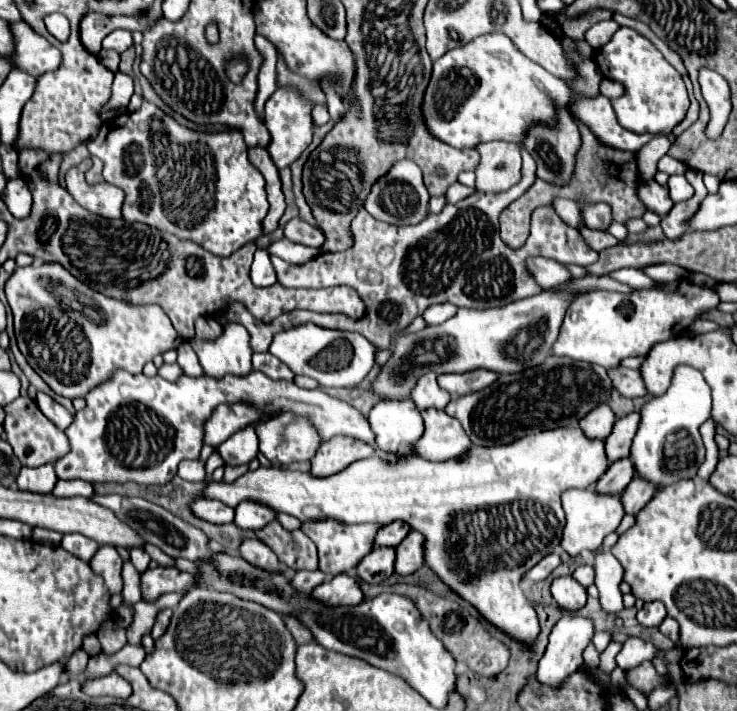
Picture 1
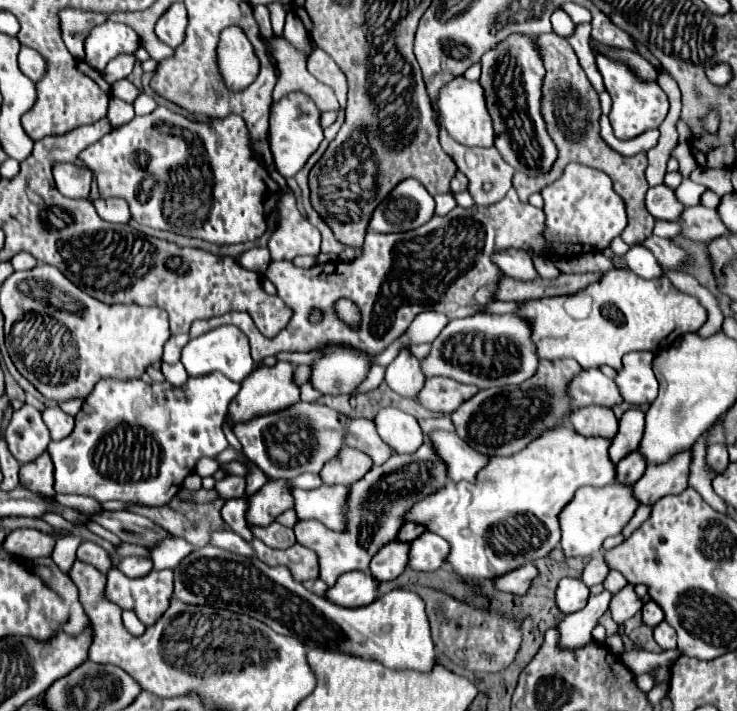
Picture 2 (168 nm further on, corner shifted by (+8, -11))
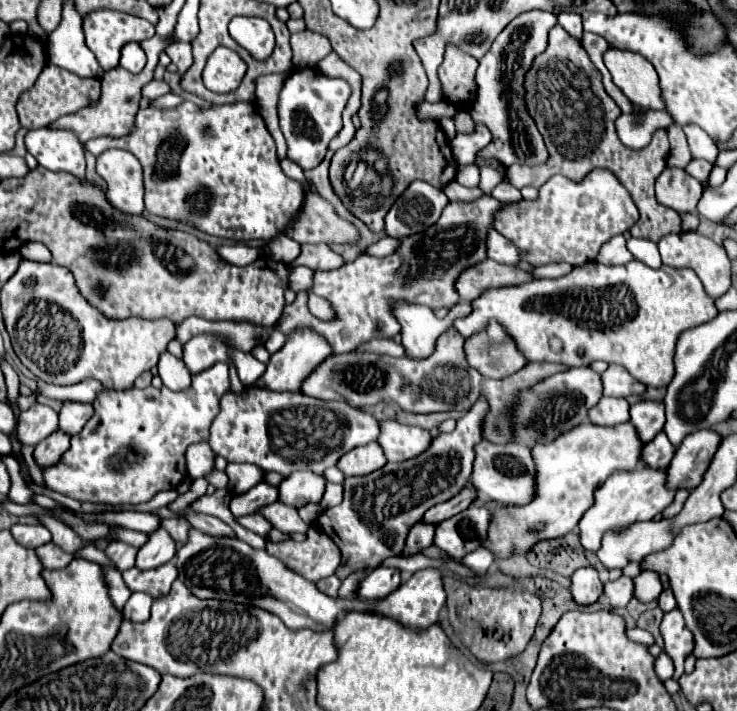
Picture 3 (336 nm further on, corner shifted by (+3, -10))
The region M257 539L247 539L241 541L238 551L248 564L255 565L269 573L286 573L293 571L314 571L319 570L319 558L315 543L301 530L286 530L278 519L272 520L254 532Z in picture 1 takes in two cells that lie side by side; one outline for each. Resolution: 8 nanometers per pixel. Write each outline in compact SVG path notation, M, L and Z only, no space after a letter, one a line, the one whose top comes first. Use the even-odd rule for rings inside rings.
M275 519L254 535L270 547L286 571L319 570L317 547L301 529L286 530Z
M259 539L241 541L238 554L240 557L243 557L248 564L255 565L255 568L263 569L269 573L287 572L280 560L277 559L276 554Z

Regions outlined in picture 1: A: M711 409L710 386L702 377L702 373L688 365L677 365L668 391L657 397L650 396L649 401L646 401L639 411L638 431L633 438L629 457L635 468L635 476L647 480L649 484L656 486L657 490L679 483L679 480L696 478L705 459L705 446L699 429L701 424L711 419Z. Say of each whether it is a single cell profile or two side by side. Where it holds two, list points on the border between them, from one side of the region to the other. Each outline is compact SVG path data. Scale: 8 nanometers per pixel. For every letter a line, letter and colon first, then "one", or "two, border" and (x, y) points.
A: one

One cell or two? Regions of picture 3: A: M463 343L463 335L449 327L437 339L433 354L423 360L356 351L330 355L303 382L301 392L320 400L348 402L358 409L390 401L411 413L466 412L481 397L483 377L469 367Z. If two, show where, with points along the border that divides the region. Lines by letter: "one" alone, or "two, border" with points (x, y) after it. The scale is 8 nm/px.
A: one

